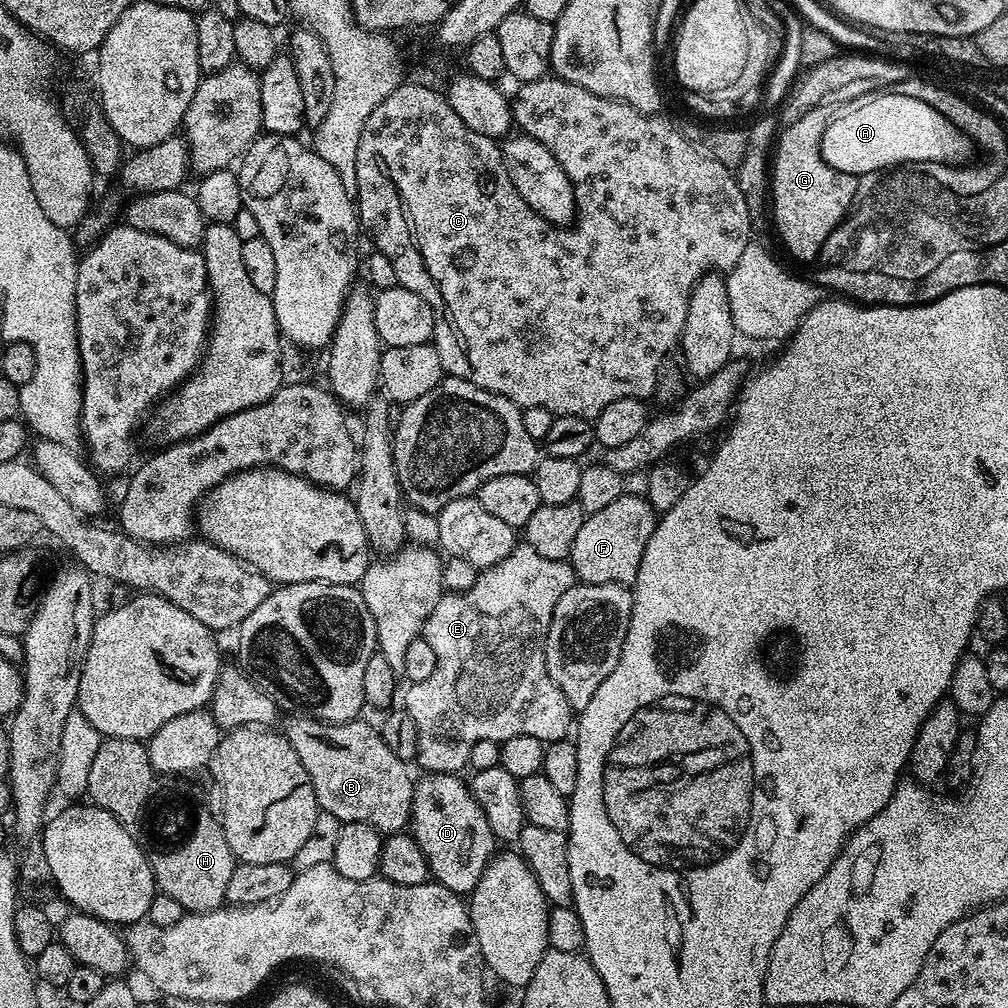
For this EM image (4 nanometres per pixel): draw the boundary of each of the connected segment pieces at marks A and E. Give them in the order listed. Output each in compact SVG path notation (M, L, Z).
M884 90L876 94L873 100L862 103L857 103L857 108L852 106L841 111L844 113L837 120L836 117L829 119L826 130L822 134L820 143L822 158L831 168L842 174L857 175L862 170L871 170L875 164L903 162L905 158L943 158L946 162L959 162L960 156L974 152L973 143L965 133L926 102L904 97L893 90Z
M520 542L502 562L483 569L469 589L440 597L438 606L434 606L426 618L422 633L422 638L430 642L434 650L434 674L430 674L426 682L408 684L402 704L403 711L408 712L410 718L414 718L414 726L418 726L415 763L421 764L425 773L463 773L474 742L503 742L518 738L518 734L530 734L530 738L551 742L569 735L568 727L574 724L574 710L546 670L544 647L554 606L558 606L558 598L575 583L576 572L568 560L542 558L534 546Z

